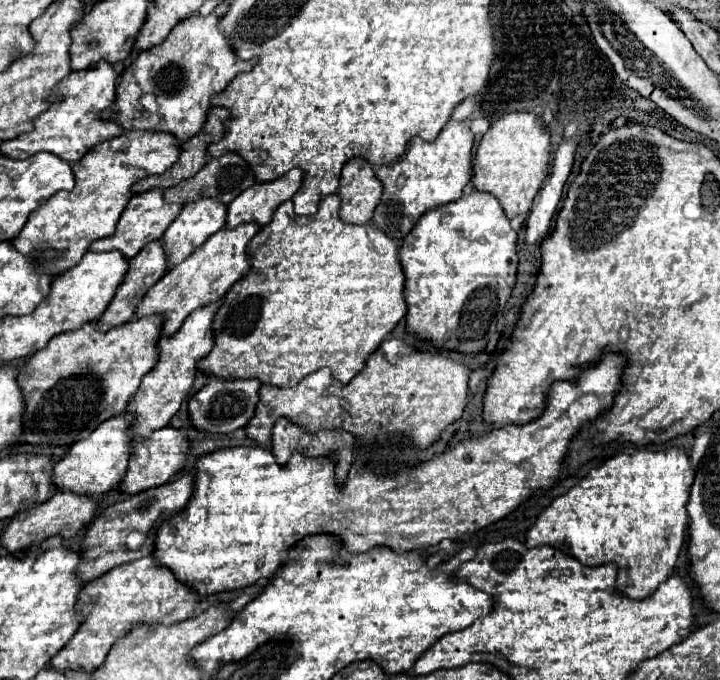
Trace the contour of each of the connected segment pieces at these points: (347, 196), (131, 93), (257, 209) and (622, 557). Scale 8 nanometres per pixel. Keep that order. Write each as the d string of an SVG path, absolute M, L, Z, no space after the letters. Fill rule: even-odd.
M351 158L341 172L341 210L339 216L349 224L365 224L371 220L375 206L383 194L383 182L375 176L373 166L363 158Z
M215 12L209 16L189 16L169 32L165 42L137 54L117 84L117 122L125 130L173 132L181 144L203 130L211 96L219 94L239 72L251 70L257 64L257 58L243 60L237 56L219 22L221 16ZM141 94L155 96L157 112L141 106Z
M293 168L281 178L253 184L229 204L227 226L235 228L251 220L253 222L257 220L259 226L265 226L273 218L273 212L277 210L277 206L289 200L301 188L303 176L305 172L301 172L301 168Z
M667 446L665 450L637 450L635 454L617 454L605 460L599 468L593 468L577 486L573 486L567 494L555 498L537 518L533 528L527 532L527 546L549 544L553 548L563 550L565 554L577 558L581 564L599 566L613 562L619 568L617 590L621 590L629 598L651 596L667 576L671 576L679 552L685 542L687 530L687 510L685 504L689 500L689 488L693 484L695 470L689 454L683 446Z

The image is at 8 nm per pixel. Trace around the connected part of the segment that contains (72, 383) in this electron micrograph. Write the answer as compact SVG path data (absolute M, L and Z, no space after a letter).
M163 314L133 318L117 328L109 328L107 332L99 330L99 322L87 322L81 328L65 334L57 334L49 340L49 344L43 350L37 350L29 362L21 368L19 384L25 392L25 420L23 420L23 436L19 442L31 442L31 444L73 444L93 428L97 428L101 422L105 422L109 416L121 414L127 404L133 400L141 378L157 364L157 342L161 338L161 326L165 318Z

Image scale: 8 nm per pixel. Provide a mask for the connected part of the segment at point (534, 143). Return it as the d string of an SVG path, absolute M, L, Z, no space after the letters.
M509 112L481 138L473 158L475 190L495 194L509 218L527 214L549 174L549 130L533 112Z

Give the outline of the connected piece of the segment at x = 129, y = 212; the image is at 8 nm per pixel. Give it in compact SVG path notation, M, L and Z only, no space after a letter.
M151 188L147 192L141 192L141 194L135 194L129 202L129 206L125 208L125 212L121 214L121 220L117 224L117 230L113 236L109 238L101 238L101 240L95 240L91 244L91 250L93 252L101 252L101 250L119 250L121 254L133 258L145 244L153 242L153 240L159 240L165 230L169 228L169 224L175 220L175 216L181 212L181 204L169 204L167 200L163 200L163 190L161 188Z

